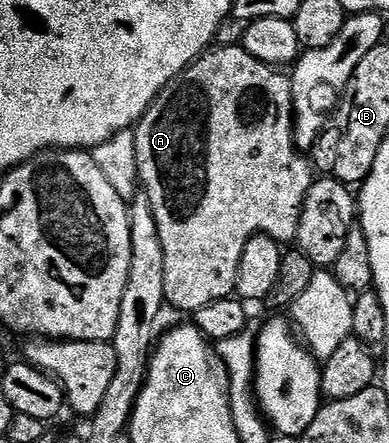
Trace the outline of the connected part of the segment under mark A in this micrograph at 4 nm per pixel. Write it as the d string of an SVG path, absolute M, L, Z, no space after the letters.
M213 45L211 48L205 50L200 57L194 59L192 63L190 63L190 65L152 101L150 108L140 117L140 121L136 123L134 129L136 131L136 143L138 144L138 172L140 173L142 193L150 200L150 208L154 212L154 220L158 223L158 237L162 239L162 257L166 260L166 288L164 289L164 300L171 309L173 306L174 309L185 310L188 316L192 316L195 315L198 308L206 308L206 304L214 304L214 300L233 297L236 293L235 277L238 276L239 260L242 258L243 249L247 242L256 234L265 234L281 244L287 244L287 242L289 242L288 244L295 243L296 233L298 232L298 220L302 212L302 204L306 200L306 192L312 187L314 181L314 167L311 161L309 161L301 151L296 149L296 141L292 135L292 79L283 69L271 66L262 60L258 60L254 56L250 56L250 52L246 52L243 45Z

